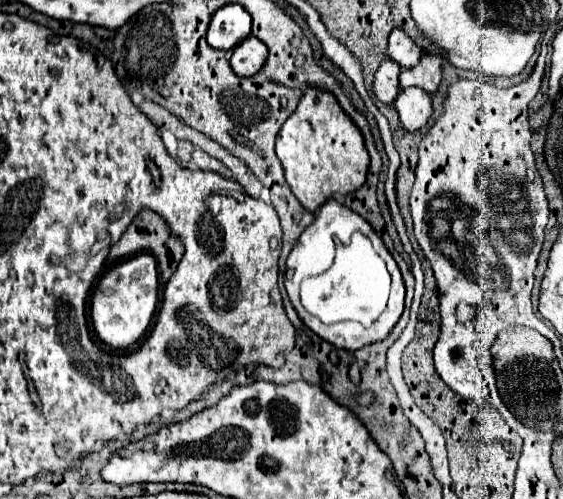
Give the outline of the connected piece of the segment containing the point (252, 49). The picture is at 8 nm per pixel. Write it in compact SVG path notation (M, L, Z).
M249 36L247 40L243 40L235 50L233 50L233 56L231 56L231 68L237 76L255 76L263 64L265 64L265 58L267 58L267 46Z

